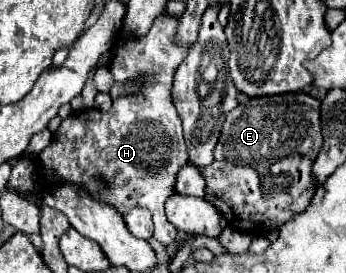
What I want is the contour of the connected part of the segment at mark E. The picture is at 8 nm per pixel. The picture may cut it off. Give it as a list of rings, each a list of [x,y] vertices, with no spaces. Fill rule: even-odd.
[[[309,92],[271,98],[249,98],[227,114],[215,162],[201,168],[207,182],[205,198],[239,230],[265,234],[279,230],[293,214],[303,212],[315,190],[311,166],[321,150],[321,100]]]

